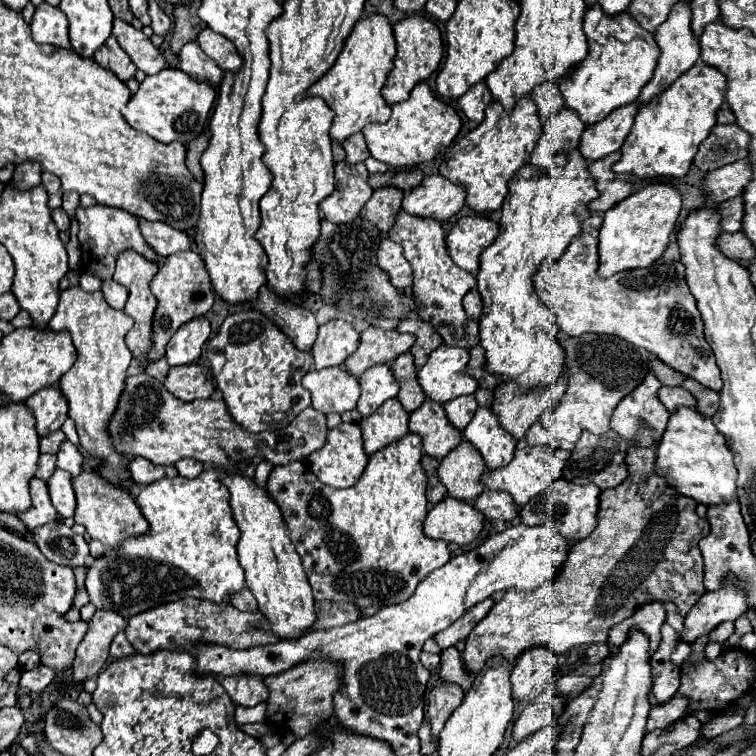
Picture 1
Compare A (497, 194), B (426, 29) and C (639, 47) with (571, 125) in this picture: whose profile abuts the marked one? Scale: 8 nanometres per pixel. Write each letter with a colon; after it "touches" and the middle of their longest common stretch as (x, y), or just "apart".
A: touches (536, 143)
B: apart
C: touches (575, 114)

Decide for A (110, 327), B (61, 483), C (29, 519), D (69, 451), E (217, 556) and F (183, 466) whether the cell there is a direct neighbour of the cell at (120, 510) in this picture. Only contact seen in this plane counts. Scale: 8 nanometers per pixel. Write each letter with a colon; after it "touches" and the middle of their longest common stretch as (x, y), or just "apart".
A: touches (109, 482)
B: touches (74, 495)
C: apart
D: touches (80, 470)
E: touches (141, 533)
F: apart

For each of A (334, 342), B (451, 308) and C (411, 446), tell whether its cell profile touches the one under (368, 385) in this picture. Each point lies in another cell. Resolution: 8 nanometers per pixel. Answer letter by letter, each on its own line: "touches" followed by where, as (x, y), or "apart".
A: apart
B: apart
C: apart

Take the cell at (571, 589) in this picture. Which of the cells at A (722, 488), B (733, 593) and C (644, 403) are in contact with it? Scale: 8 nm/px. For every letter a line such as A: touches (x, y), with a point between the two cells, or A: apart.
A: touches (666, 480)
B: touches (694, 604)
C: touches (644, 446)

